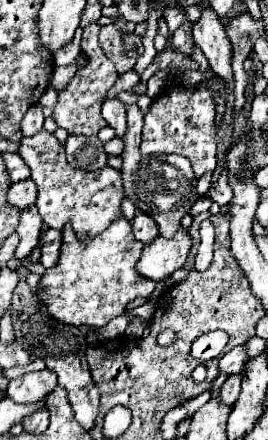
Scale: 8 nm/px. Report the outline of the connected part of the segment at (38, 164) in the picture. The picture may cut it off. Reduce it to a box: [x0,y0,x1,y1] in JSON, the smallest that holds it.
[19,130,125,242]

